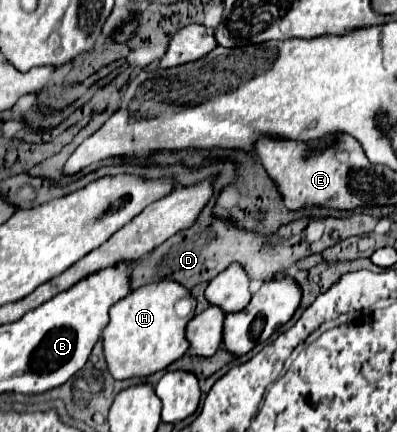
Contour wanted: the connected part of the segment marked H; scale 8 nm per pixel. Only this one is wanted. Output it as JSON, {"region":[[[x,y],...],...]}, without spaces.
{"region":[[[160,280],[148,286],[140,286],[140,290],[132,290],[110,308],[110,322],[102,332],[102,340],[108,370],[116,380],[150,376],[158,370],[164,370],[188,350],[186,324],[192,320],[194,310],[188,316],[180,316],[176,312],[174,304],[182,296],[190,296],[190,290],[178,282]]]}

